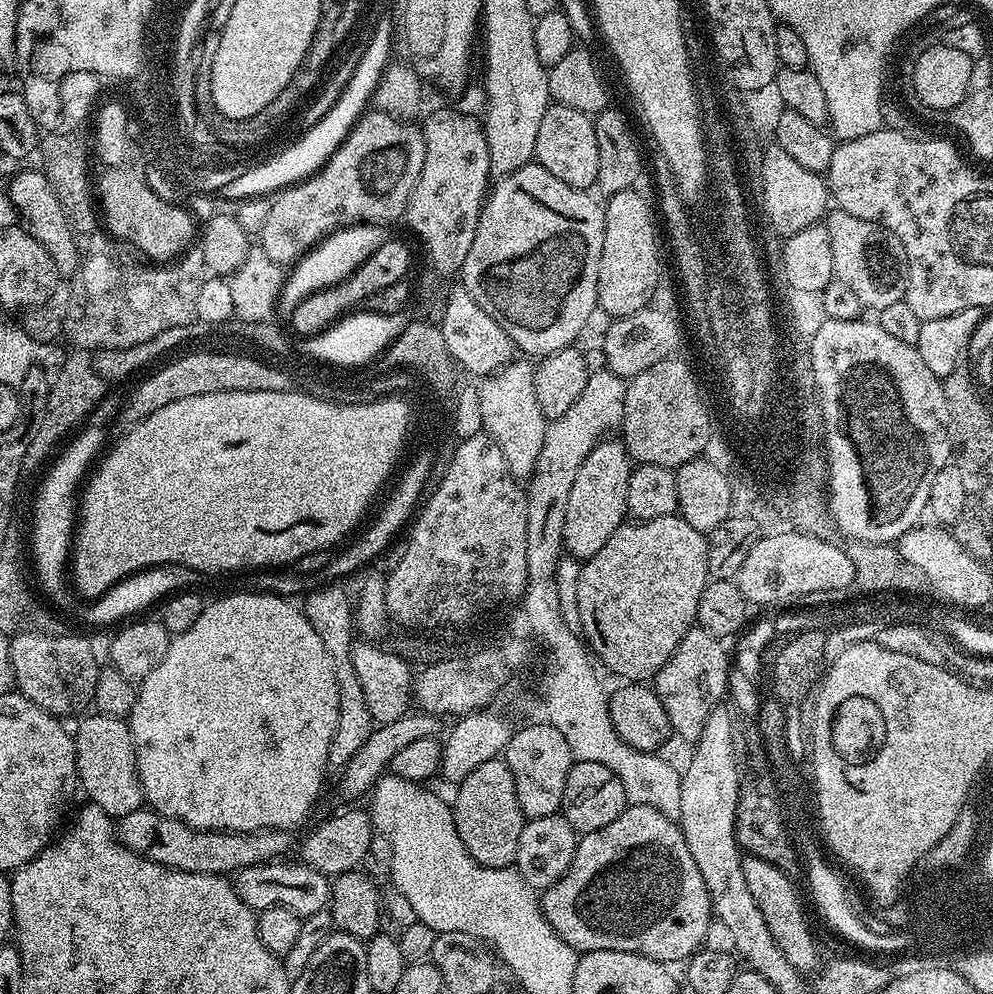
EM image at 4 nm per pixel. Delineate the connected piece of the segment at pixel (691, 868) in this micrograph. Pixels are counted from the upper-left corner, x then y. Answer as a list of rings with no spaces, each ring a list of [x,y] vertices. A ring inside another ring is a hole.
[[[633,804],[625,807],[622,814],[618,814],[618,818],[614,818],[614,822],[610,822],[610,826],[602,826],[602,830],[594,830],[593,832],[585,832],[576,841],[576,853],[574,858],[570,862],[570,866],[564,872],[563,878],[559,880],[557,884],[553,884],[551,888],[543,889],[542,892],[542,907],[544,910],[544,917],[546,922],[550,922],[550,926],[561,936],[566,943],[572,948],[576,949],[577,953],[583,954],[585,952],[593,952],[594,950],[622,950],[623,952],[629,952],[630,954],[642,954],[646,958],[651,960],[659,960],[662,964],[671,965],[672,960],[680,960],[680,962],[687,961],[688,957],[693,956],[696,952],[699,952],[702,945],[705,943],[704,940],[708,936],[708,927],[714,924],[714,917],[712,914],[712,899],[708,896],[706,890],[706,882],[702,882],[702,874],[698,874],[698,866],[694,866],[694,858],[690,858],[690,846],[686,846],[686,838],[682,834],[679,823],[677,821],[666,818],[666,814],[658,814],[658,810],[654,810],[650,806],[638,806]]]

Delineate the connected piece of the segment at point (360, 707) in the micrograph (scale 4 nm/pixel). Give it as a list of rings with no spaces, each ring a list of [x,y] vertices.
[[[332,582],[329,588],[320,588],[317,592],[307,593],[308,601],[302,604],[302,611],[308,621],[318,630],[318,636],[326,646],[328,653],[332,655],[332,665],[336,668],[336,681],[338,682],[338,726],[334,730],[334,738],[328,755],[328,767],[332,770],[343,770],[358,754],[358,750],[365,744],[366,738],[370,738],[374,727],[374,721],[370,712],[370,706],[366,704],[366,694],[362,692],[362,682],[358,680],[358,674],[354,672],[352,661],[352,646],[354,643],[354,600],[348,597],[344,588],[339,588],[339,583]]]

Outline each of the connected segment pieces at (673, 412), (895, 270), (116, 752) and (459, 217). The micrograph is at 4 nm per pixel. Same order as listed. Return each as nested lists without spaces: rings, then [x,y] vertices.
[[[676,359],[654,362],[654,366],[627,381],[622,443],[636,464],[653,464],[675,470],[681,464],[697,459],[708,444],[714,420],[712,416],[708,417],[710,408],[705,393],[704,396],[700,393],[700,384],[691,366]]]
[[[836,208],[829,211],[826,216],[828,233],[830,234],[830,254],[834,254],[835,279],[846,282],[854,294],[858,294],[858,302],[865,309],[879,310],[892,303],[904,299],[906,282],[908,281],[908,263],[906,250],[902,250],[902,242],[890,234],[881,224],[866,222],[866,218],[854,218],[854,214],[846,214],[846,210]]]
[[[107,714],[85,715],[80,729],[75,729],[76,771],[81,789],[88,791],[87,799],[108,812],[113,818],[130,814],[142,807],[146,788],[138,763],[138,745],[132,738],[127,719]]]
[[[438,108],[421,123],[426,157],[422,174],[407,200],[405,221],[424,242],[430,266],[450,276],[457,273],[470,252],[480,211],[492,175],[483,123],[454,108]]]

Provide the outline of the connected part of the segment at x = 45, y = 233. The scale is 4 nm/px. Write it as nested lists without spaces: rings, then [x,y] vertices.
[[[43,171],[18,173],[8,184],[8,200],[16,207],[22,227],[43,246],[46,254],[50,254],[50,258],[54,259],[61,277],[75,276],[80,268],[82,245],[74,242],[68,215],[64,213],[62,202],[58,202],[58,194],[54,194],[54,186],[50,186]]]

